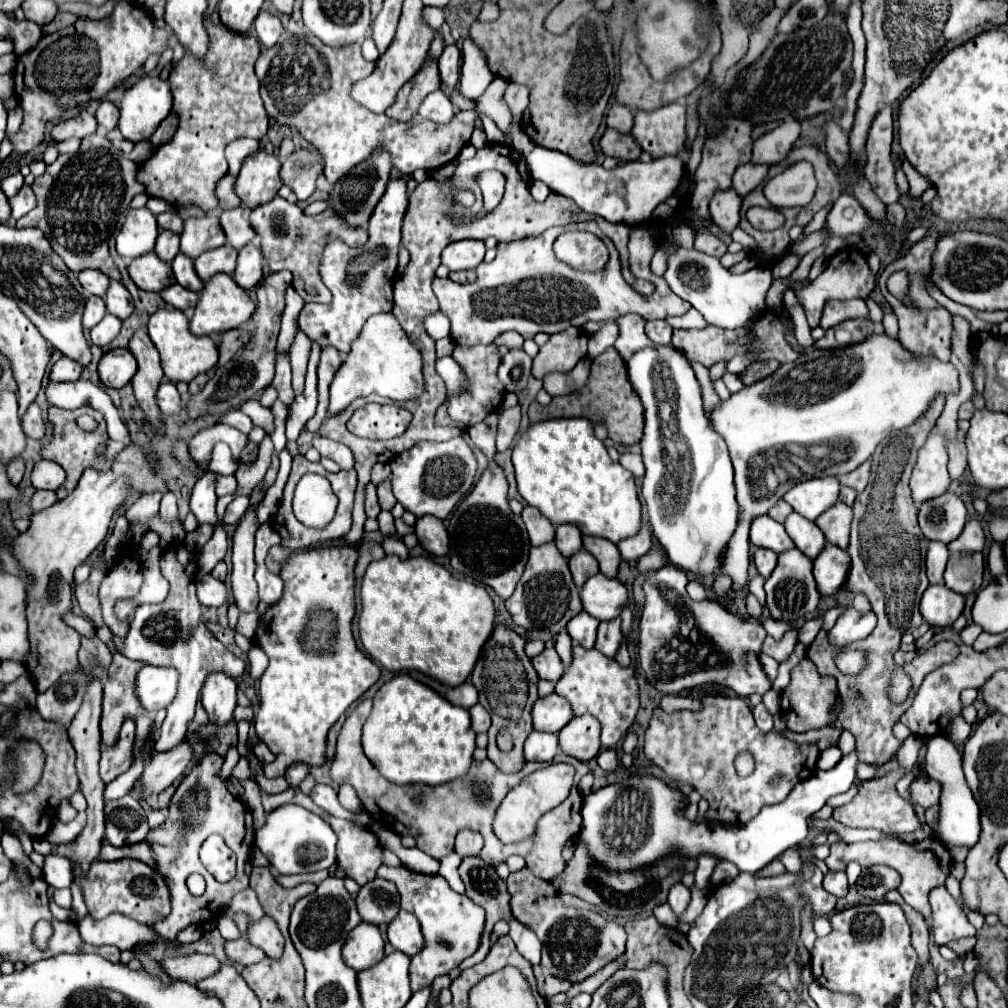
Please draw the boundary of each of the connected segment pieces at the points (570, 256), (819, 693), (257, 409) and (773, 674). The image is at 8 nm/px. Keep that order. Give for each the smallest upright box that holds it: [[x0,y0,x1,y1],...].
[[555,232,607,270],[781,656,837,732],[239,400,273,432],[759,654,779,680]]

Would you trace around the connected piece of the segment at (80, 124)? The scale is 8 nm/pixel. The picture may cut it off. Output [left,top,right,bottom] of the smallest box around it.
[51,111,97,141]

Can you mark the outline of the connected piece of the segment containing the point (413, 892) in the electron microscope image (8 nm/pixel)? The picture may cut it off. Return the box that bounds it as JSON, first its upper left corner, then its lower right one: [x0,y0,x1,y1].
[377,866,485,990]

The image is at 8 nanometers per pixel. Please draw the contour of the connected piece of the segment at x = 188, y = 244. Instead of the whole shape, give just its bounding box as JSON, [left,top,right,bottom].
[181,216,225,258]

